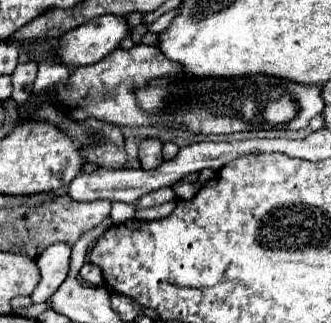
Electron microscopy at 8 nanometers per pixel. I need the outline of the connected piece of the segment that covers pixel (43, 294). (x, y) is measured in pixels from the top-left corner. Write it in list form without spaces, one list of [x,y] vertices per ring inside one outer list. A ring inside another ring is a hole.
[[[56,242],[48,250],[44,250],[44,254],[38,256],[36,264],[40,270],[40,282],[30,296],[34,304],[46,302],[54,294],[54,290],[58,290],[58,286],[64,282],[70,268],[70,252],[70,244]]]

